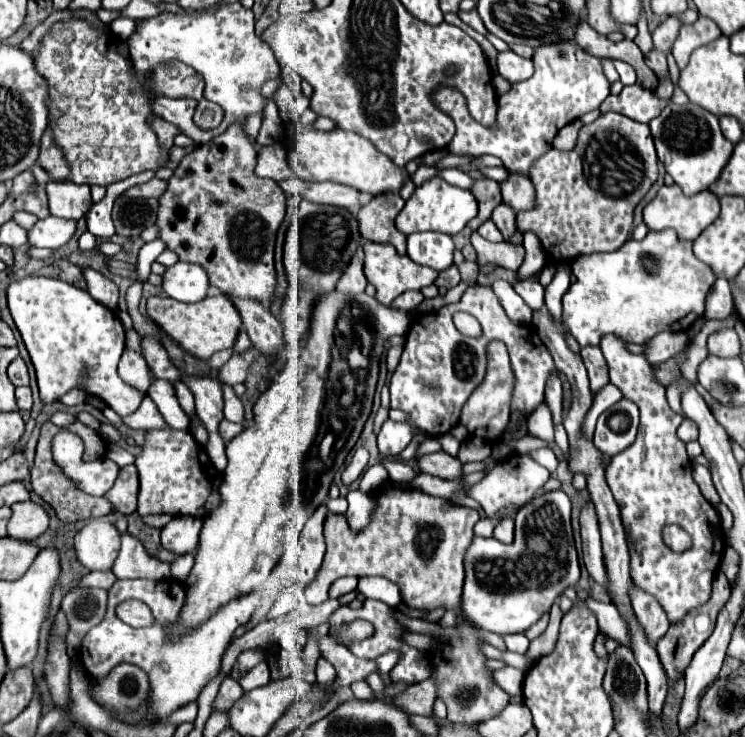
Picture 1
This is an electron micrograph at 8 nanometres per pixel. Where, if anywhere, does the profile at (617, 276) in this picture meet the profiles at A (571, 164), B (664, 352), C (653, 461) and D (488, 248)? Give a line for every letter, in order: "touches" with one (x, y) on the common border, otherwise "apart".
A: touches (600, 251)
B: touches (665, 331)
C: touches (614, 336)
D: apart

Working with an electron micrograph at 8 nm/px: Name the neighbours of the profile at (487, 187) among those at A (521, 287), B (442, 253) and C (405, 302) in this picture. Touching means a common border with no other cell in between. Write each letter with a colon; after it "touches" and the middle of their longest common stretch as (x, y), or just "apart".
A: apart
B: apart
C: apart

